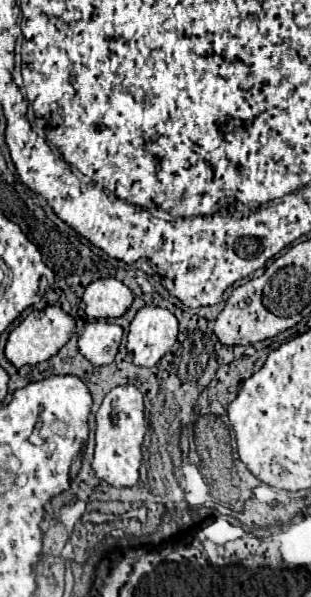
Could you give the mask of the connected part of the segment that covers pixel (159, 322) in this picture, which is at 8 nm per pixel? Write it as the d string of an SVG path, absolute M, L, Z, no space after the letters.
M145 305L129 325L127 351L135 365L153 367L177 341L177 319L169 309Z

